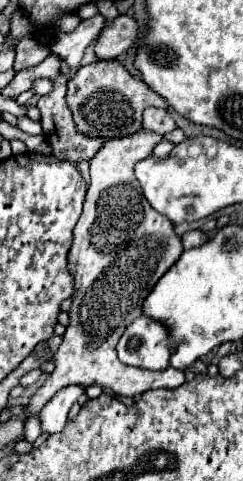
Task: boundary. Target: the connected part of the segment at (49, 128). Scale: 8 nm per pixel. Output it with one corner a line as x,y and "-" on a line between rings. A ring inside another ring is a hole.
60,72
52,80
52,84
54,84
52,92
48,92
46,96
40,98
38,108
42,112
40,120
44,126
44,134
48,136
48,142
54,150
54,156
78,164
80,160
90,160
100,150
104,140
86,138
76,132
72,114
64,100
66,82
68,82
68,76
64,72

